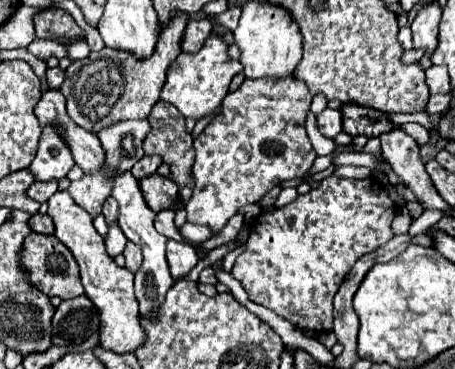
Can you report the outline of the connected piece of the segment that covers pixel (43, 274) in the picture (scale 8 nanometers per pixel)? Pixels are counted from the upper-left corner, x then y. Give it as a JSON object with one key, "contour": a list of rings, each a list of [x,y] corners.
{"contour":[[[32,232],[30,238],[24,240],[24,252],[22,252],[20,262],[30,272],[32,284],[38,286],[38,290],[42,290],[44,294],[60,296],[62,300],[76,298],[76,296],[84,294],[84,286],[80,282],[80,274],[78,274],[78,264],[74,260],[72,252],[56,236]]]}

